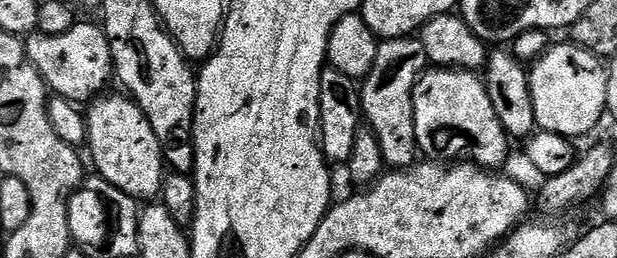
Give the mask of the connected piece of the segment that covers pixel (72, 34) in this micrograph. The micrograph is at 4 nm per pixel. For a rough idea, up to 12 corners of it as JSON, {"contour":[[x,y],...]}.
{"contour":[[100,23],[34,34],[27,58],[50,93],[74,102],[106,91],[115,69]]}

